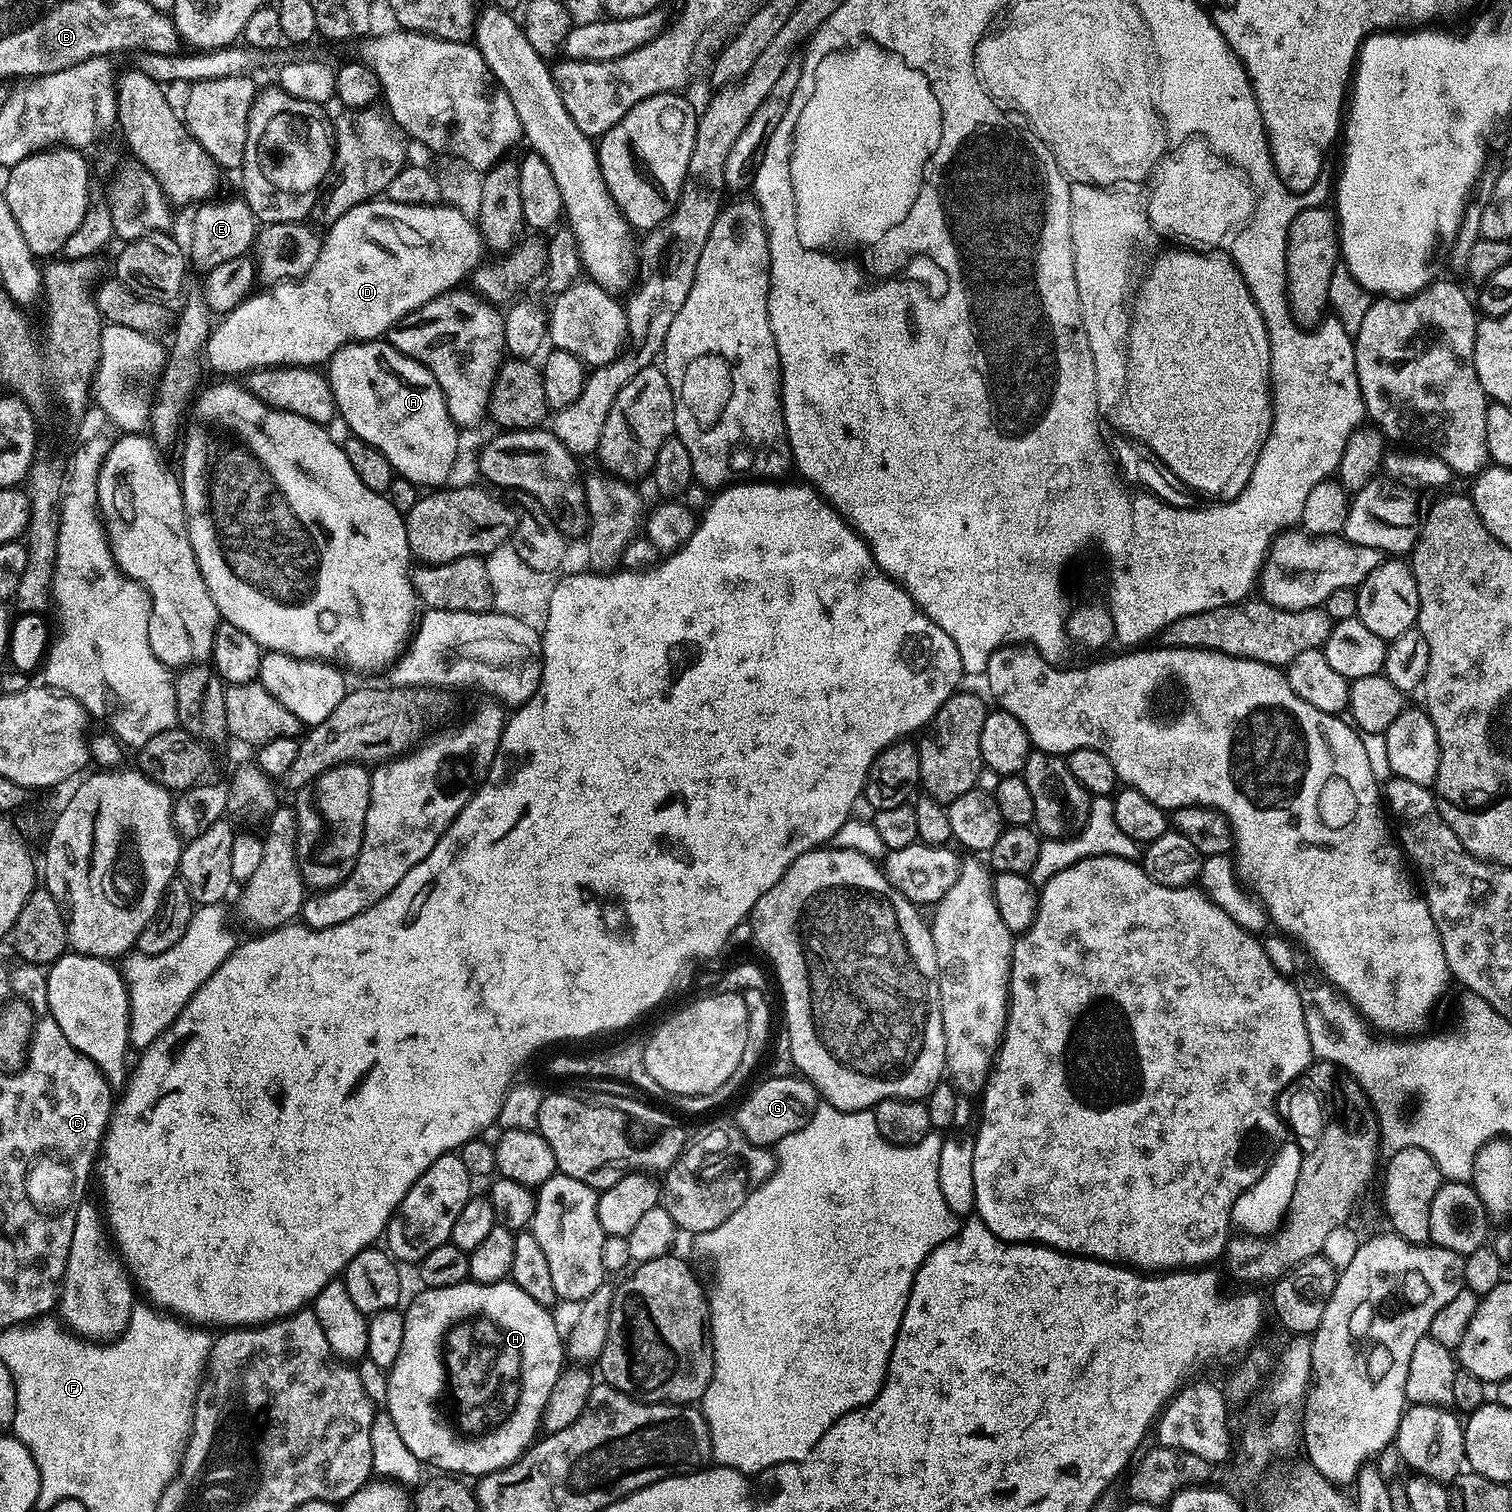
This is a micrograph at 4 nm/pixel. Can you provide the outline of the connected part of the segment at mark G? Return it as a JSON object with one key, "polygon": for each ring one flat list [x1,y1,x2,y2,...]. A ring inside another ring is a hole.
{"polygon":[[796,1074,764,1078,761,1081,741,1102,734,1124,750,1143,775,1146,782,1138,786,1138,786,1134,794,1134,794,1130,802,1130,802,1126,810,1122,818,1103,818,1093,810,1081]]}

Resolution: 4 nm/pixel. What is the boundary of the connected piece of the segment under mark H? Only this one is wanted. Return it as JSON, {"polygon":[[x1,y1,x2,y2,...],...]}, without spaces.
{"polygon":[[465,1282,454,1286,424,1289,413,1300,407,1301,403,1314,402,1350,398,1350,398,1358,392,1363,392,1367,387,1369,388,1389,385,1390,384,1396,388,1399,386,1410,390,1418,394,1418,394,1426,398,1426,398,1435,401,1436,402,1442,406,1442,410,1454,414,1454,414,1458,418,1458,421,1465,433,1464,441,1473,459,1474,464,1478,487,1476,488,1473,497,1472,499,1468,505,1468,524,1455,537,1439,536,1428,538,1432,544,1419,546,1402,558,1382,560,1373,566,1367,566,1344,562,1339,562,1328,560,1332,555,1318,551,1316,553,1313,534,1302,534,1298,530,1298,530,1294,526,1294,526,1290,522,1290,517,1284]]}

